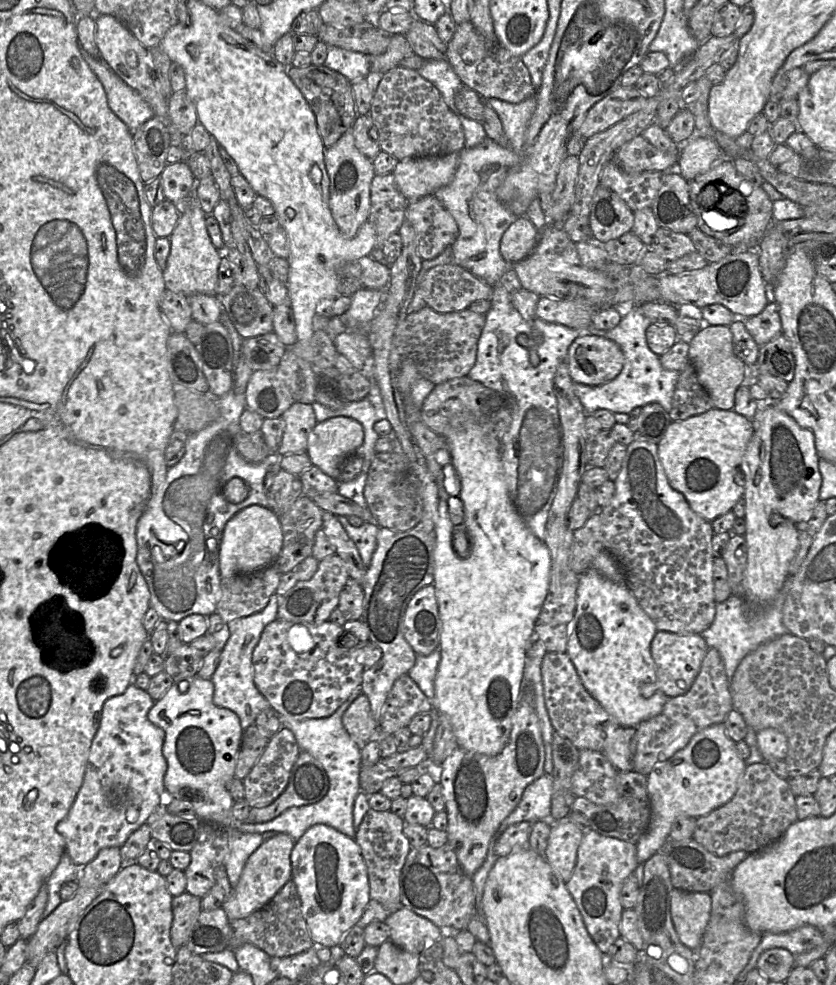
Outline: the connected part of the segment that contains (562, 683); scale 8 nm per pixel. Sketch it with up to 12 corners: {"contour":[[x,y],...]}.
{"contour":[[566,652],[541,674],[554,730],[602,752],[620,725],[585,689]]}

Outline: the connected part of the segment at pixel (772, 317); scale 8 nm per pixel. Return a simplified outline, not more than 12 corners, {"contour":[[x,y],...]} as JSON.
{"contour":[[777,304],[745,318],[759,347],[781,334]]}

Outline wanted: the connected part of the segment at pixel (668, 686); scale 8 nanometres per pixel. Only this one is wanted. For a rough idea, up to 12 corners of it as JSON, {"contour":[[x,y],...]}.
{"contour":[[657,631],[657,684],[686,694],[708,650],[701,634]]}

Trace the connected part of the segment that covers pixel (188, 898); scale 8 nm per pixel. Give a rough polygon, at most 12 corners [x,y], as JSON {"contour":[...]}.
{"contour":[[187,891],[172,899],[170,938],[185,945],[202,911]]}

